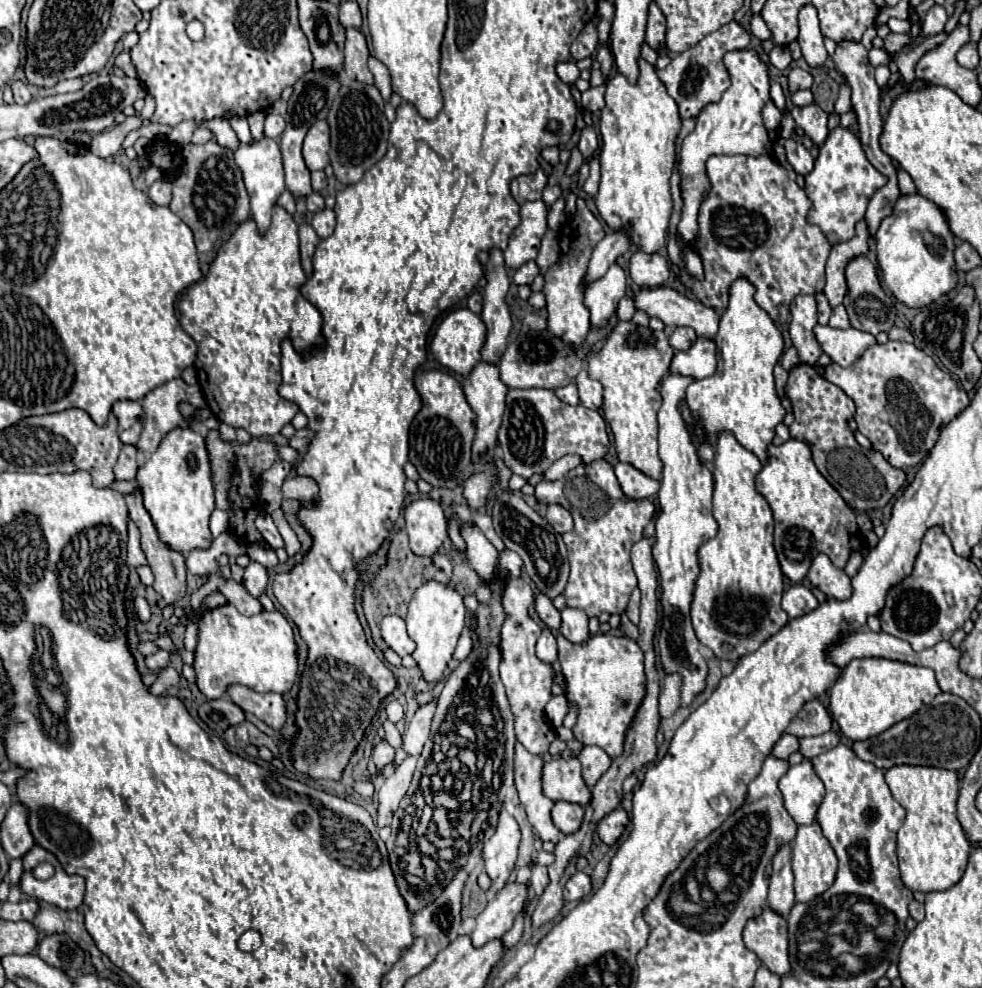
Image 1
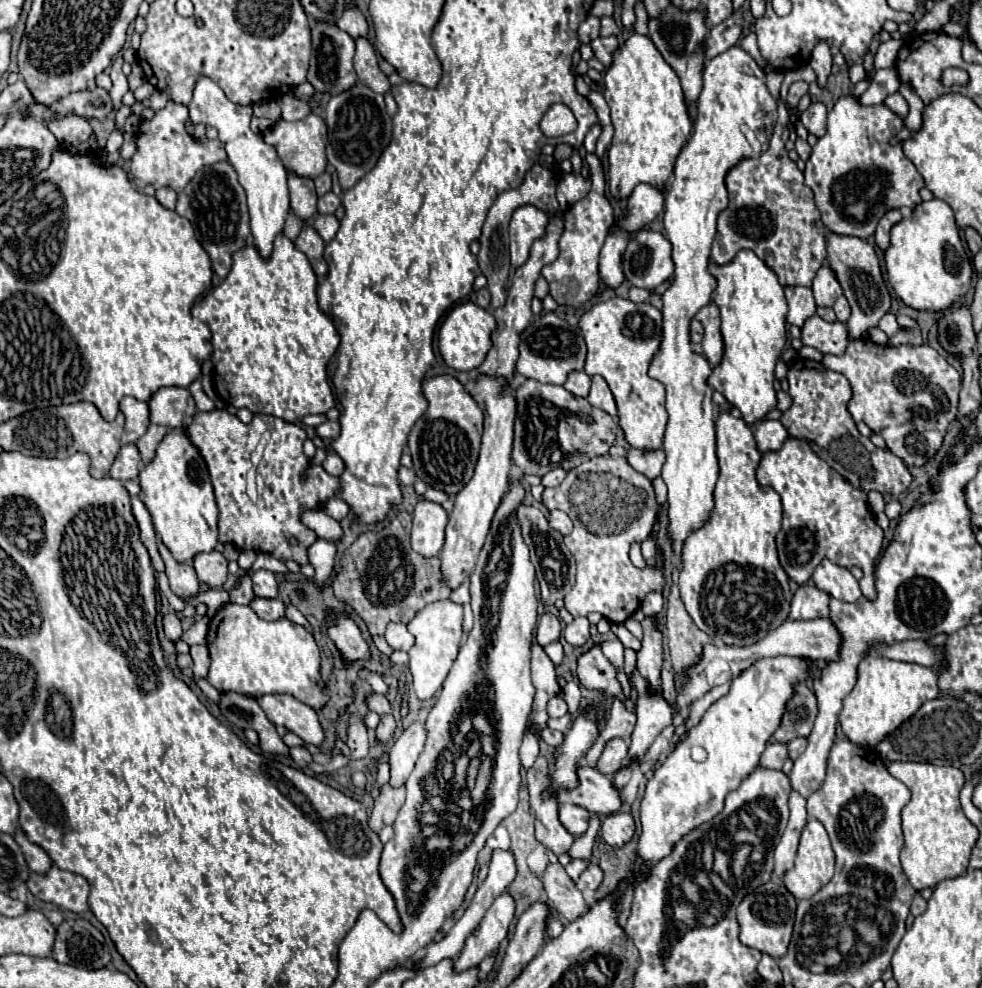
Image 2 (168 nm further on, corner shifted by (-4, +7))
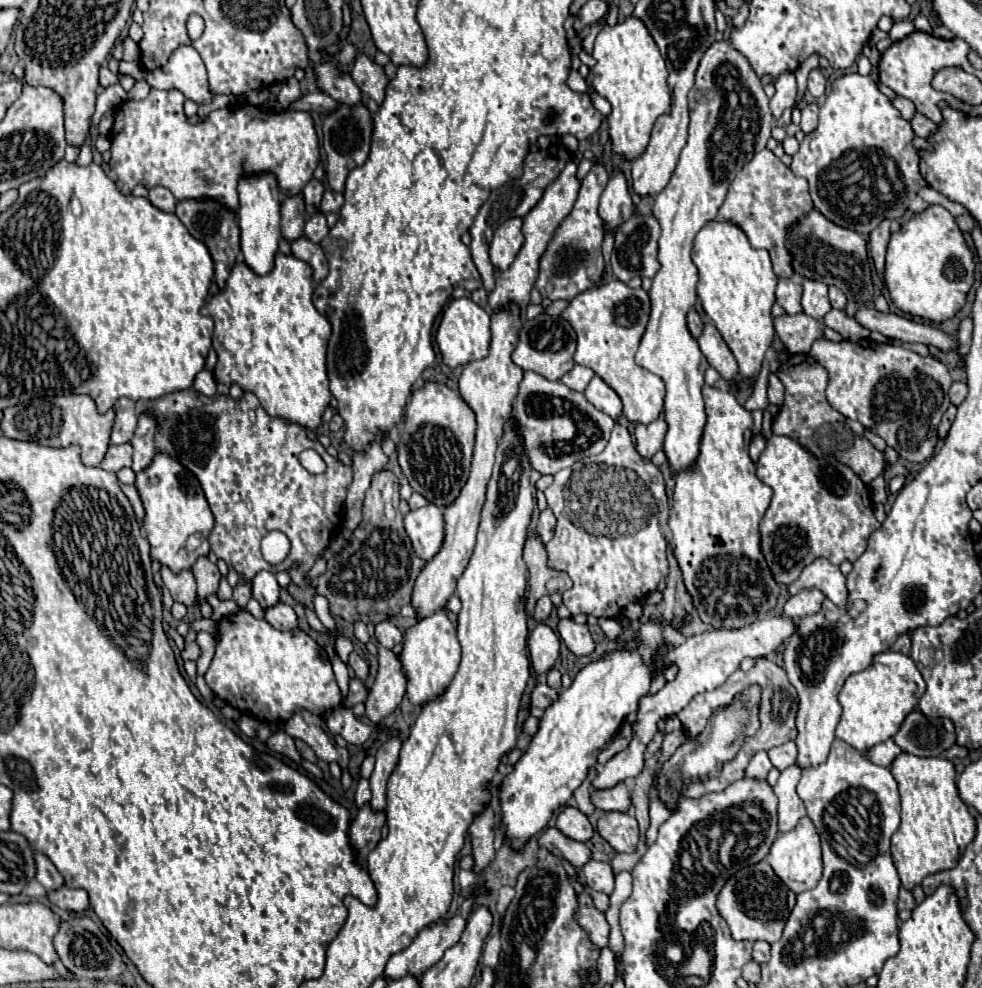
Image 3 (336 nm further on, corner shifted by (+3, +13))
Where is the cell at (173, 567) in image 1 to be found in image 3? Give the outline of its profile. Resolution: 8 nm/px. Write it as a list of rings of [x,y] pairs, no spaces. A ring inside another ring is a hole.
[[[162,567],[162,581],[168,587],[170,595],[174,601],[184,603],[186,607],[192,607],[196,601],[196,581],[194,575],[190,571],[182,571],[182,573],[172,573],[168,567]]]

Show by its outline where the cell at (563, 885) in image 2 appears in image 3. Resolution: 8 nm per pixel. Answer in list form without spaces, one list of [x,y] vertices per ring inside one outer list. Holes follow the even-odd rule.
[[[578,893],[578,911],[576,911],[576,915],[578,915],[578,923],[588,931],[592,943],[598,945],[598,947],[606,947],[610,925],[606,921],[604,913],[600,909],[596,909],[590,895]]]

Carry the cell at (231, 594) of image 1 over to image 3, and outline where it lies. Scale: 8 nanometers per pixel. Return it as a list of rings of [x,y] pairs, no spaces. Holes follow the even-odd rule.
[[[278,603],[270,609],[264,611],[266,613],[266,621],[282,631],[290,631],[290,629],[298,629],[298,617],[294,615],[294,609],[286,603]]]

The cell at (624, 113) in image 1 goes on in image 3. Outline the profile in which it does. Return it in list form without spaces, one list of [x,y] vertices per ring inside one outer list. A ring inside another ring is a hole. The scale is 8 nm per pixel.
[[[634,15],[618,21],[616,25],[604,25],[594,41],[592,57],[596,59],[596,65],[590,69],[592,87],[612,105],[612,115],[608,117],[612,149],[626,159],[636,159],[650,141],[654,121],[670,111],[664,57],[646,25],[642,25]]]

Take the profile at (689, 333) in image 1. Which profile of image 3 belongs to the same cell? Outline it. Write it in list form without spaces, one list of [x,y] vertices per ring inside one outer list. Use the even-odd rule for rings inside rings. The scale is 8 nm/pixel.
[[[692,309],[690,313],[688,313],[688,329],[690,329],[690,333],[698,339],[700,335],[702,335],[702,331],[704,331],[704,321],[702,321],[702,317]]]

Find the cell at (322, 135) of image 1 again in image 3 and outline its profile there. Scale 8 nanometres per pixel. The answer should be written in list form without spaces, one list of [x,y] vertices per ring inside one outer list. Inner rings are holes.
[[[150,89],[146,99],[140,101],[124,101],[114,113],[114,127],[110,131],[110,153],[112,161],[108,163],[110,169],[116,173],[120,191],[124,195],[132,193],[136,185],[144,185],[146,189],[152,187],[166,187],[172,191],[176,201],[186,201],[194,197],[210,197],[220,205],[226,205],[232,213],[238,209],[238,181],[240,177],[260,175],[260,173],[274,173],[278,187],[284,195],[298,195],[304,185],[312,179],[312,173],[320,161],[318,137],[312,125],[312,117],[306,111],[266,111],[254,105],[238,105],[212,111],[204,121],[190,123],[182,105],[184,95],[178,89]]]

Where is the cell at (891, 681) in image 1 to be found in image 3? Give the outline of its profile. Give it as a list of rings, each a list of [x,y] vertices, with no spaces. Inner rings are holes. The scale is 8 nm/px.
[[[884,651],[874,657],[872,665],[846,679],[840,691],[842,719],[836,727],[836,737],[846,741],[858,751],[866,751],[878,743],[888,741],[898,733],[902,721],[910,711],[916,709],[926,683],[908,655],[898,651]]]

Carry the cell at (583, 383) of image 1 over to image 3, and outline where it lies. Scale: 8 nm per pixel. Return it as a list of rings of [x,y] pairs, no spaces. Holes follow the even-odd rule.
[[[594,377],[590,381],[584,395],[596,409],[604,411],[606,415],[610,415],[614,419],[622,415],[622,401],[620,401],[618,393],[612,387],[608,387],[600,377]]]

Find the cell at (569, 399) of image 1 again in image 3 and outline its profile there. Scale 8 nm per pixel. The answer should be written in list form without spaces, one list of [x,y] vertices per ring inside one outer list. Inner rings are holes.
[[[574,365],[574,369],[572,369],[570,373],[566,373],[560,381],[562,381],[564,385],[568,385],[570,389],[574,389],[574,391],[584,391],[594,375],[596,375],[596,373],[594,373],[590,367]]]

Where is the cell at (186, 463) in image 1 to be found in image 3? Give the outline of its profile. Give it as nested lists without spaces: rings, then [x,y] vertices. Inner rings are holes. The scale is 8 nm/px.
[[[158,453],[150,467],[136,475],[136,489],[144,503],[144,517],[140,521],[152,545],[152,559],[166,565],[174,573],[190,569],[198,557],[210,553],[208,535],[214,527],[214,515],[206,503],[198,479],[184,469],[170,455]]]

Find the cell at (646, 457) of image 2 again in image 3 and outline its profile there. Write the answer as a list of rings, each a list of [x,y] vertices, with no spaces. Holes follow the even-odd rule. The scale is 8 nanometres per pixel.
[[[664,411],[650,425],[638,425],[636,431],[634,431],[634,435],[636,435],[636,451],[644,459],[652,459],[652,455],[662,447],[662,441],[666,437]]]

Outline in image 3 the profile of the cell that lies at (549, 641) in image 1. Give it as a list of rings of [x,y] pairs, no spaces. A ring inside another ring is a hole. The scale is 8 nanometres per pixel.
[[[546,595],[546,597],[542,597],[542,599],[538,599],[538,603],[536,603],[536,611],[534,611],[534,619],[538,621],[538,623],[542,623],[548,615],[550,615],[550,605],[552,605],[552,601],[550,601],[550,595]]]

